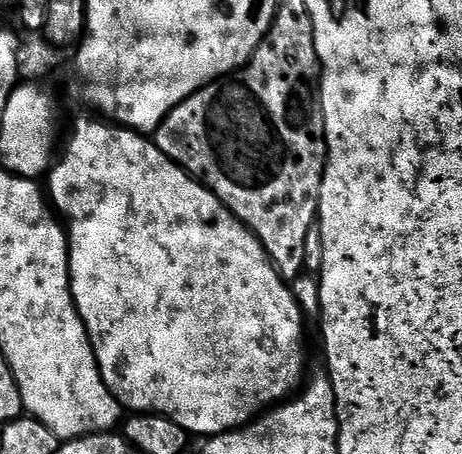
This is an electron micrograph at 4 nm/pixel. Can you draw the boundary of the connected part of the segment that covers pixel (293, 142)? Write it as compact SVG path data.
M264 38L249 62L237 72L203 86L198 93L176 105L156 129L155 143L163 155L208 187L253 232L273 260L281 278L286 283L292 283L296 277L302 276L304 270L301 268L305 265L305 248L309 245L309 232L312 229L314 232L317 221L317 202L321 200L325 157L329 148L325 142L325 120L319 92L321 68L311 69L314 75L303 79L305 85L283 83L273 57L279 55L279 43L293 41Z

